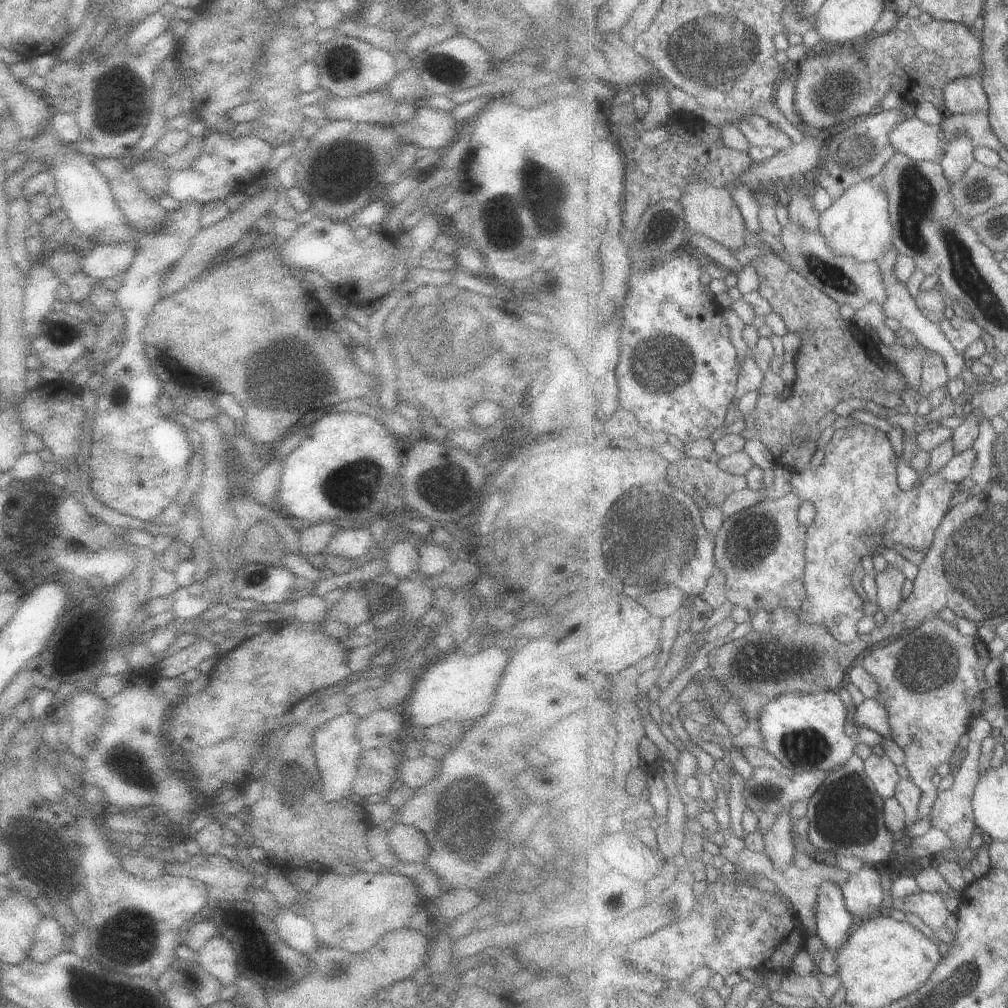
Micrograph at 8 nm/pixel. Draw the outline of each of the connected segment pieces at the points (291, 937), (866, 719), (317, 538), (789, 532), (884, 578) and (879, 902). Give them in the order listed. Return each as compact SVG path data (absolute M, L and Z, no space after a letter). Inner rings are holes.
M280 908L278 918L274 920L278 935L295 950L304 956L320 950L320 942L316 938L314 926L308 918L294 914L290 908Z
M866 699L857 709L854 720L859 728L873 729L883 737L893 738L890 712L877 699Z
M320 522L303 527L299 534L300 556L308 559L313 555L323 555L338 532L340 532L338 524L332 522Z
M794 493L781 498L768 498L730 517L720 530L716 560L729 579L729 600L735 605L746 606L751 615L759 610L774 612L778 606L801 610L806 603L809 528L798 520L802 504L804 501ZM758 566L762 572L758 572Z
M890 565L885 572L876 576L879 595L877 603L885 616L892 616L894 612L898 612L900 604L904 602L904 594L902 588L908 582L906 574L902 570L898 570L896 566Z
M873 865L864 866L850 874L848 882L842 886L847 908L864 920L879 914L888 894L882 886L882 874Z

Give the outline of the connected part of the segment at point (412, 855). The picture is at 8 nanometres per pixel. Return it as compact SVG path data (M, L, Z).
M398 821L387 834L390 847L402 864L425 863L430 855L428 840L414 826Z

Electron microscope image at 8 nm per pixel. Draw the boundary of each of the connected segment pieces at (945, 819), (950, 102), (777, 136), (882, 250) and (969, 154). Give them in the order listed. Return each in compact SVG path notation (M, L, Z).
M978 716L976 722L972 722L971 730L968 732L968 737L970 737L968 755L962 762L961 768L954 776L955 783L949 790L943 791L939 794L939 801L936 802L935 810L931 815L931 823L933 827L939 830L944 830L950 834L950 837L954 840L954 849L961 850L965 855L971 856L972 838L979 831L977 821L975 820L975 807L974 798L978 784L980 784L980 756L982 756L982 744L984 740L991 736L992 724L990 724L986 718L983 716Z
M983 76L960 78L948 86L945 107L952 115L979 112L990 115L991 99L988 97L987 87L984 86Z
M746 114L738 124L751 143L751 147L768 146L782 151L794 145L792 138L788 136L790 134L786 134L782 128L778 128L762 116Z
M882 178L862 180L846 190L846 193L833 205L822 212L821 234L828 238L828 242L836 254L858 258L862 262L878 262L888 254L890 246L895 244L895 224L892 223L891 198L886 191Z
M958 132L956 138L951 141L941 162L951 184L964 180L966 170L975 162L975 148L974 140L964 132Z

